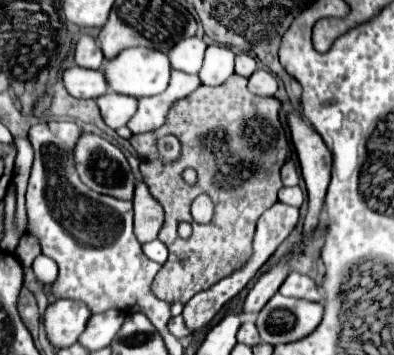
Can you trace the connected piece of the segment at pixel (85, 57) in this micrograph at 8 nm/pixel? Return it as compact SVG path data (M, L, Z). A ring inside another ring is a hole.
M88 34L80 36L76 42L76 52L74 52L74 62L82 68L92 68L98 70L104 62L104 54L100 50L100 46L96 44L96 40Z

